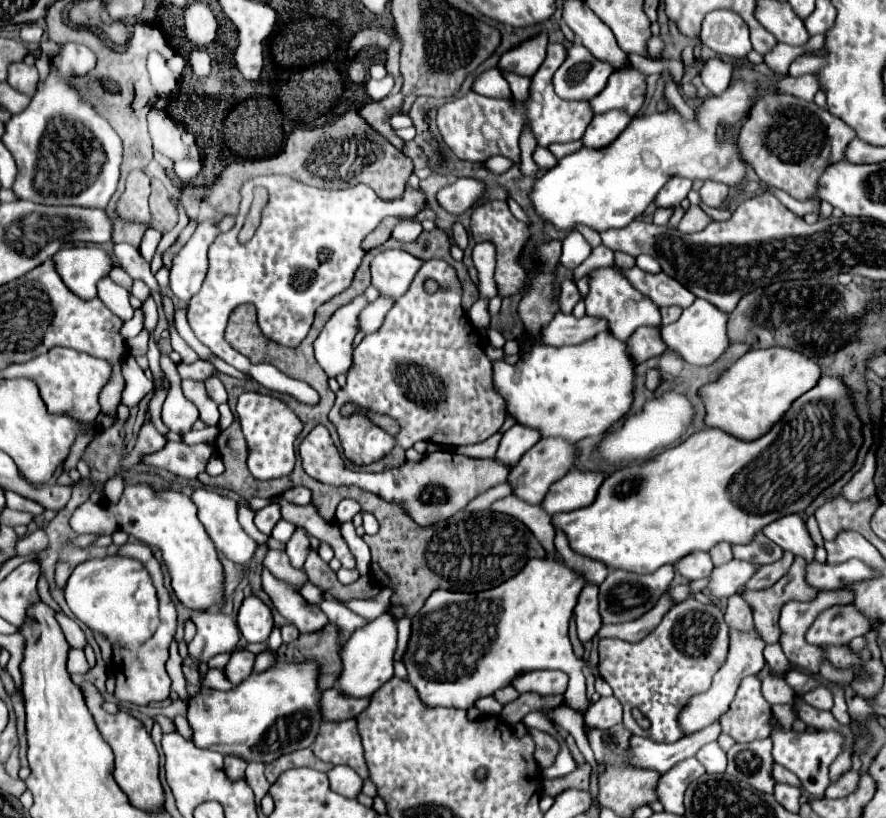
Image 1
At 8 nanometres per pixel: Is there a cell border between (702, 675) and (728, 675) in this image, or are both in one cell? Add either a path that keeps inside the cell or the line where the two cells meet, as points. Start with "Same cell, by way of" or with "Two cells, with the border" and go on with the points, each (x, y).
Two cells, with the border (687, 734), (680, 725), (680, 713), (685, 710), (695, 696), (705, 693), (710, 689), (714, 675), (726, 662), (730, 642), (729, 628)

